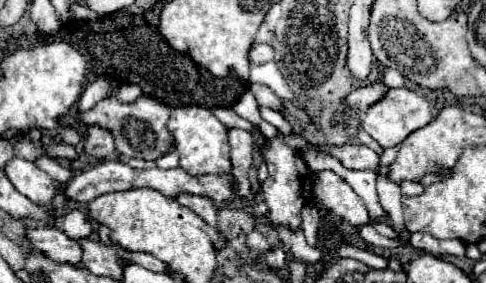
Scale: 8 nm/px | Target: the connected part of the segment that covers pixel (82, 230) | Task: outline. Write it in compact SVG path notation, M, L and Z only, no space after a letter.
M70 210L66 214L60 214L60 216L56 216L52 220L52 224L72 240L88 238L94 232L90 216L86 212L82 212L82 210Z

